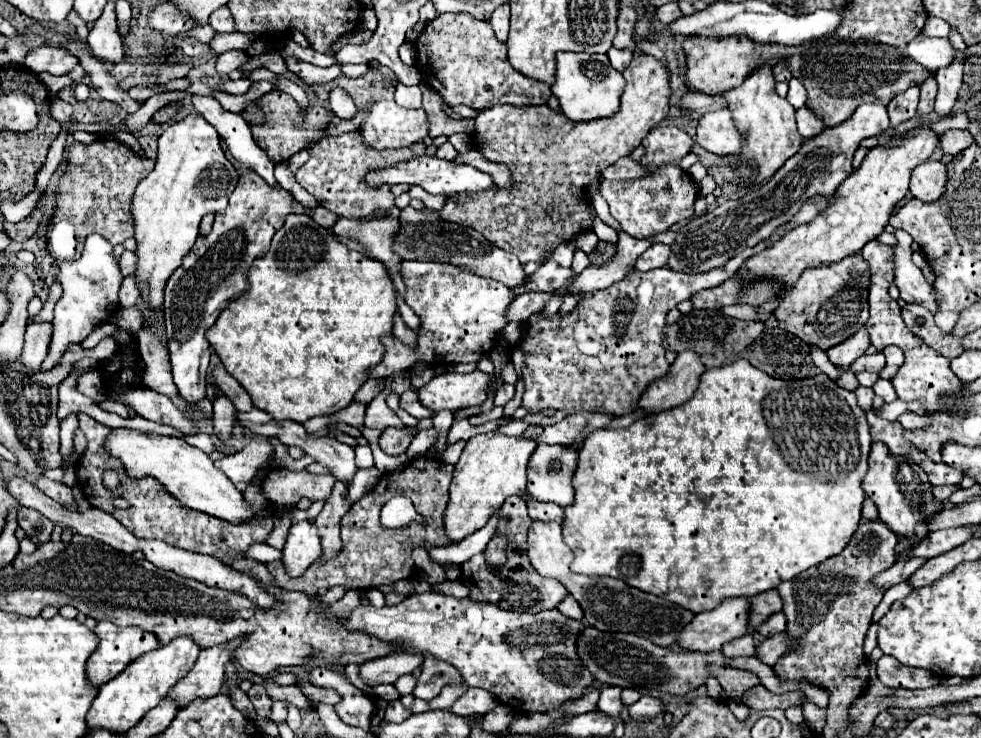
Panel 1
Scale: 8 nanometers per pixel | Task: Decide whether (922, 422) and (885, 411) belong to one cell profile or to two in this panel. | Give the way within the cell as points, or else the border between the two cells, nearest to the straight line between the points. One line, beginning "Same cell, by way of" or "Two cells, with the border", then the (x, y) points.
Two cells, with the border (897, 420), (902, 414), (906, 414), (908, 412), (917, 414), (920, 417), (927, 416), (928, 413)

